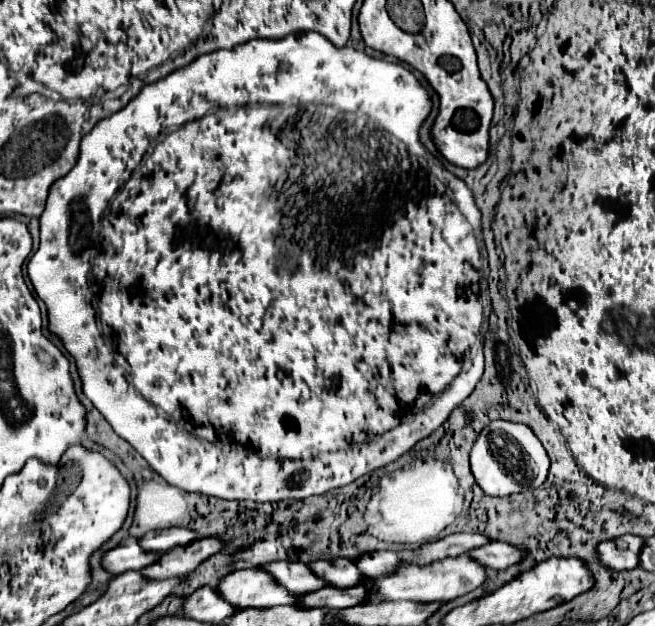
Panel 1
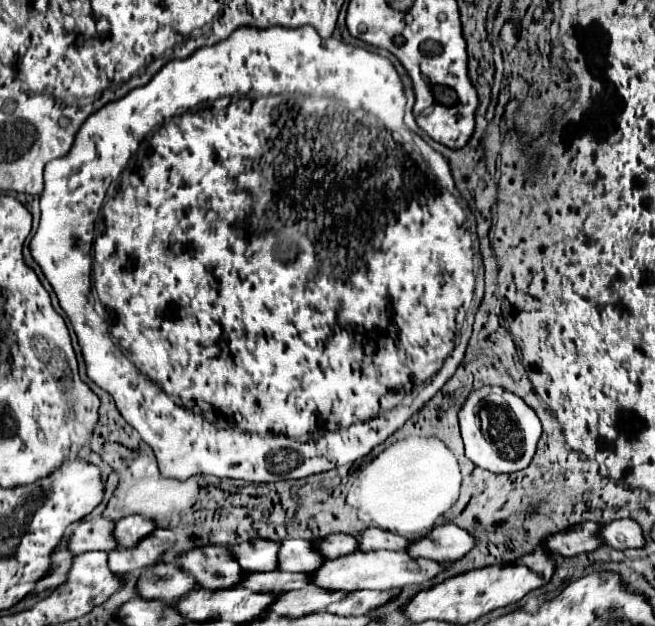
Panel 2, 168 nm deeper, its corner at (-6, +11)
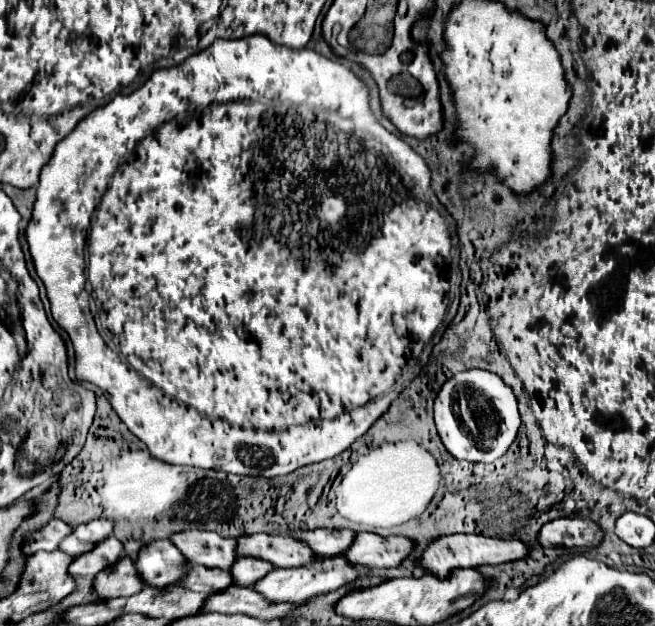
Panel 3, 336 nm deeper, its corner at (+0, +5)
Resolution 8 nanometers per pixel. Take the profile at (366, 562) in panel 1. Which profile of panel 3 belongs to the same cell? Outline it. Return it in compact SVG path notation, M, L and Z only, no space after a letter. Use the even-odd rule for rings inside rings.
M242 535L236 537L236 553L244 557L258 557L274 567L300 567L314 561L314 551L308 551L304 543L288 539L288 535Z

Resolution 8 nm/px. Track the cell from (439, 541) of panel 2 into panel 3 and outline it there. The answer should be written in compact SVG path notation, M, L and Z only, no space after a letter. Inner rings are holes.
M358 533L352 545L338 557L344 557L348 563L358 567L396 567L402 559L410 557L410 553L412 553L412 541L406 537L382 537L376 533Z

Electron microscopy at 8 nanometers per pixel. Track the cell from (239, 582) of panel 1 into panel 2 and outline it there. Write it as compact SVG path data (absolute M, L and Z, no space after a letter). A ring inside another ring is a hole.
M206 545L182 555L182 569L198 579L204 589L232 589L244 581L246 571L234 555L220 545Z

